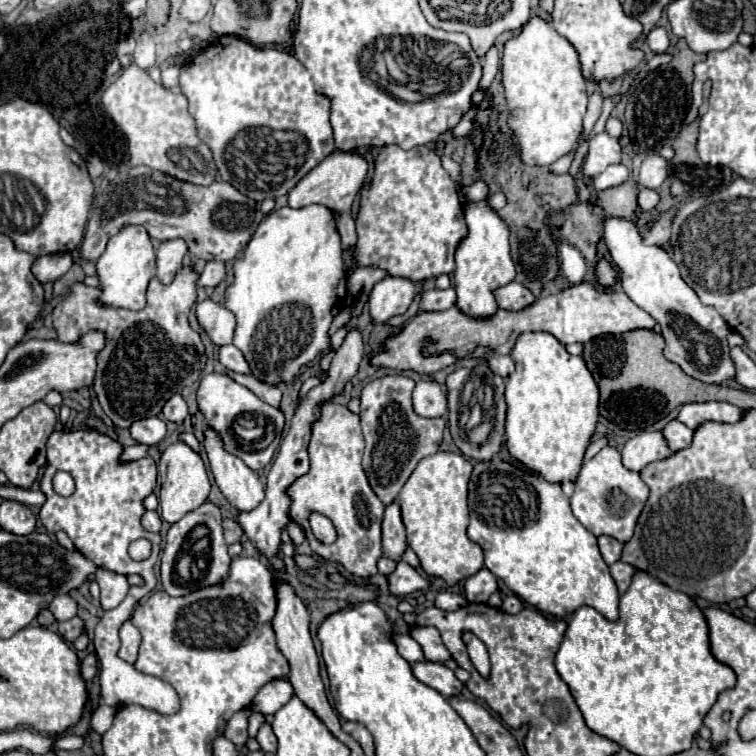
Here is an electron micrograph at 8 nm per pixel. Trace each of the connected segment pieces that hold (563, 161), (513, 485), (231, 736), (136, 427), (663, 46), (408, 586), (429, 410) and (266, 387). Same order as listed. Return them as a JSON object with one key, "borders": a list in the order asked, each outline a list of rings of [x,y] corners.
{"borders":[[[[572,150],[572,152],[568,152],[566,156],[562,156],[560,160],[556,160],[550,168],[552,168],[552,172],[556,172],[556,174],[564,174],[564,172],[570,168],[572,160],[574,160],[574,150]]],[[[492,458],[490,462],[474,464],[468,506],[468,536],[484,550],[484,566],[494,576],[502,578],[518,598],[556,618],[572,614],[580,606],[592,606],[612,622],[618,618],[618,590],[608,564],[600,556],[596,536],[576,520],[570,510],[570,500],[564,496],[560,484],[550,484],[532,470],[520,470],[500,458]]],[[[240,710],[228,720],[228,724],[224,728],[224,736],[230,742],[234,742],[236,746],[244,746],[246,740],[248,740],[248,730],[246,730],[248,716],[250,716],[250,710]]],[[[158,416],[136,420],[130,426],[130,434],[136,442],[152,446],[152,444],[158,444],[166,436],[166,422],[160,420]]],[[[656,26],[656,28],[646,36],[646,42],[650,44],[650,48],[652,48],[654,52],[666,52],[668,46],[670,46],[670,40],[668,40],[668,32],[666,32],[666,28]]],[[[402,560],[396,564],[396,570],[386,576],[386,580],[388,580],[388,590],[396,596],[404,596],[428,588],[428,578],[418,574],[410,564]]],[[[420,380],[414,388],[414,410],[420,416],[436,418],[446,414],[446,394],[442,384],[434,380]]],[[[226,372],[232,380],[236,380],[238,384],[242,384],[242,386],[246,386],[246,388],[250,388],[256,396],[260,396],[264,402],[268,402],[268,404],[272,404],[272,406],[278,406],[280,404],[280,398],[282,398],[282,390],[280,390],[280,386],[278,384],[268,384],[268,382],[262,382],[262,380],[258,380],[258,378],[254,378],[252,374],[248,374],[248,376],[244,376],[244,374],[236,374],[236,372]]]]}

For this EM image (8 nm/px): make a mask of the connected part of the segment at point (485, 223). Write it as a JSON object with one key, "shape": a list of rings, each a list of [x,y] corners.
{"shape":[[[474,182],[472,186],[464,188],[466,204],[464,204],[464,218],[468,226],[468,236],[460,242],[456,250],[456,306],[462,314],[486,320],[496,314],[498,304],[494,290],[510,284],[516,278],[516,268],[510,258],[510,244],[508,244],[508,228],[504,220],[490,208],[488,204],[488,186],[484,182]]]}

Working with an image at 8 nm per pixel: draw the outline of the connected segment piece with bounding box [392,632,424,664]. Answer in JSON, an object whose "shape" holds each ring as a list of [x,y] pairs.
{"shape":[[[392,632],[392,642],[396,644],[398,648],[398,654],[408,660],[410,664],[412,662],[420,662],[424,660],[424,654],[422,654],[422,648],[416,644],[416,640],[412,640],[408,634],[400,634],[400,632]]]}

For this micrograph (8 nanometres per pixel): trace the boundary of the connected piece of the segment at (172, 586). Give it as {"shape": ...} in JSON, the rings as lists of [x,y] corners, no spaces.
{"shape":[[[204,502],[196,510],[188,512],[182,520],[172,524],[168,530],[160,564],[160,580],[164,592],[170,596],[186,596],[194,590],[222,584],[228,578],[230,562],[232,558],[226,552],[220,510],[218,506]]]}

